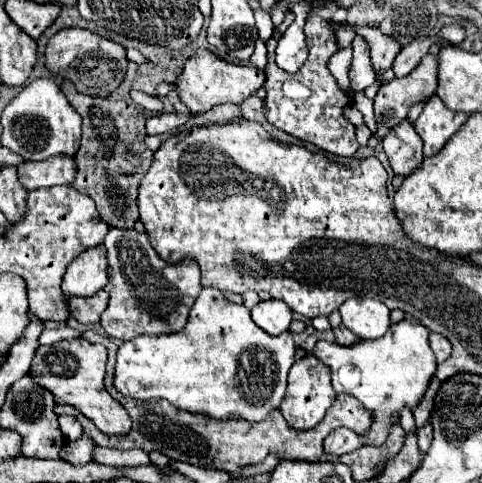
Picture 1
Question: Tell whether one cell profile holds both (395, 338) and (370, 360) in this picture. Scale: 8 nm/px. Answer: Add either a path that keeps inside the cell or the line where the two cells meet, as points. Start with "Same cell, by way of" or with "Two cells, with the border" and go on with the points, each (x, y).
Same cell, by way of (394, 349)

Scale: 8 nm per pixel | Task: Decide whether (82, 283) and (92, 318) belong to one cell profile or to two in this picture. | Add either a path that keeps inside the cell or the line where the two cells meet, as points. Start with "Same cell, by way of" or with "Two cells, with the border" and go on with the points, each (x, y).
Two cells, with the border (67, 301), (68, 299), (70, 299), (71, 296), (94, 296), (97, 292), (100, 292), (102, 289), (105, 289)

